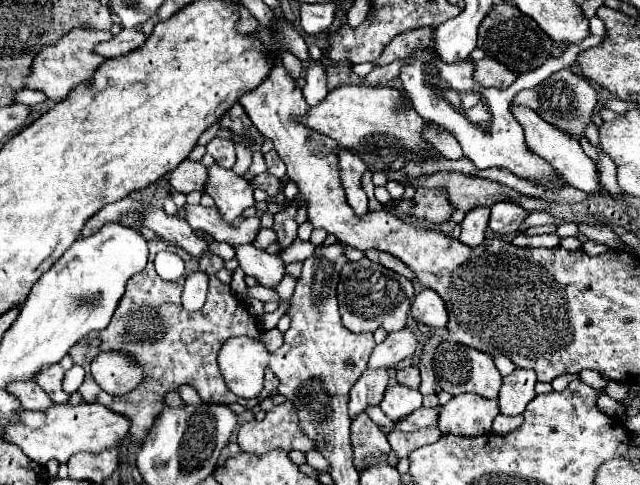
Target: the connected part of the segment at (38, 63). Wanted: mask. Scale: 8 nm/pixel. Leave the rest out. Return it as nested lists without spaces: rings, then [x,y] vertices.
[[[76,28],[64,38],[60,38],[54,46],[44,48],[32,64],[32,74],[26,78],[26,86],[32,90],[42,90],[50,100],[60,102],[68,98],[68,94],[78,86],[78,84],[88,84],[94,78],[94,72],[98,66],[106,60],[94,52],[96,44],[110,40],[110,32],[100,32],[100,30],[82,30]]]

